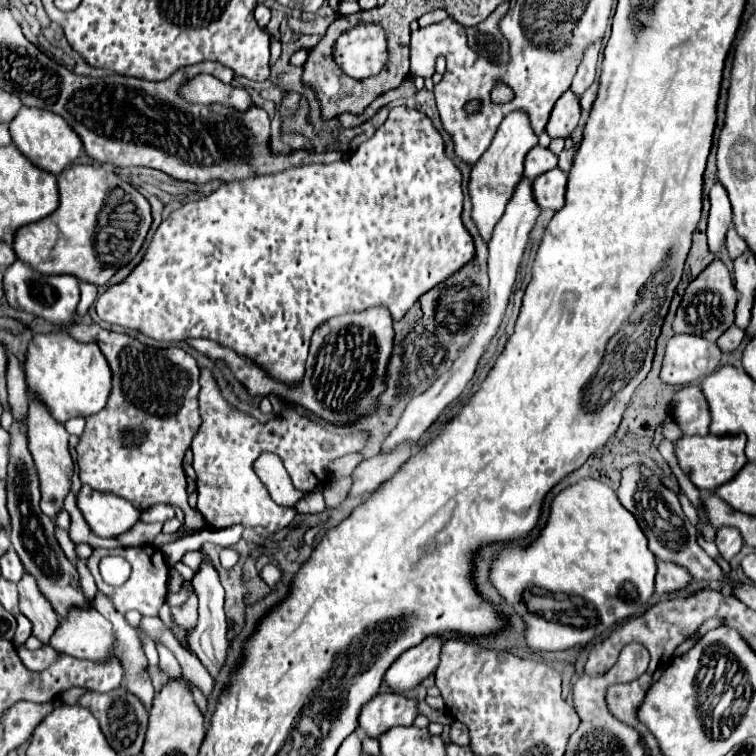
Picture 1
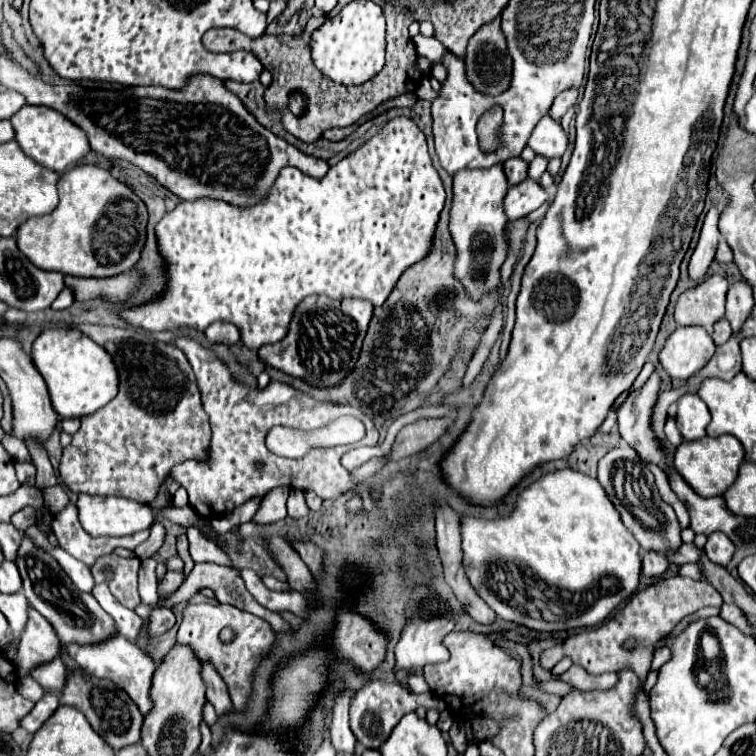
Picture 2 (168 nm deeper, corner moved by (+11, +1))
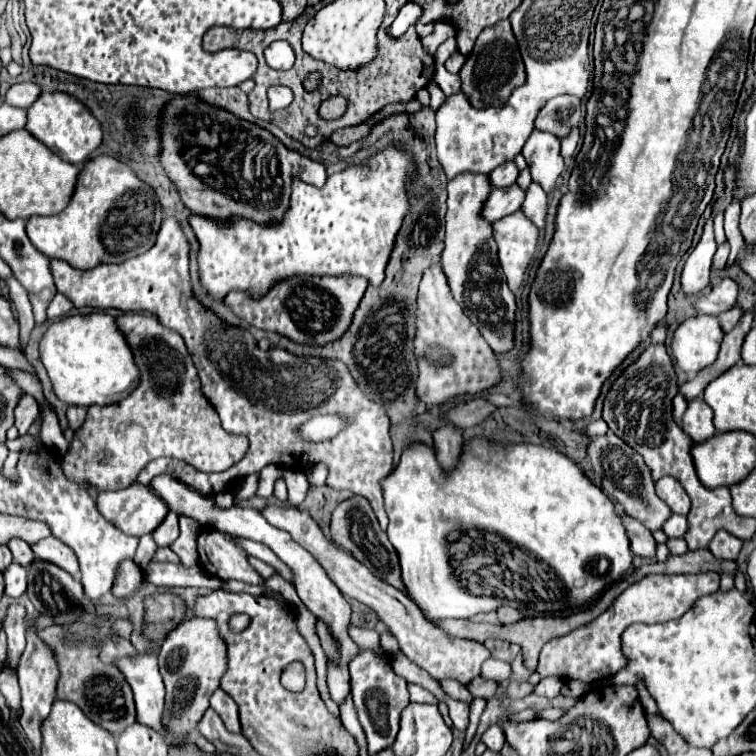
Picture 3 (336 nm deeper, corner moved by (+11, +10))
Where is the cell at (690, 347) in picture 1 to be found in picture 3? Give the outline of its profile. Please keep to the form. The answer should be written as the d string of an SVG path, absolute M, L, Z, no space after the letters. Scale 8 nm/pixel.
M697 315L685 319L673 337L673 355L677 365L693 375L709 367L719 353L723 341L723 329L713 315Z

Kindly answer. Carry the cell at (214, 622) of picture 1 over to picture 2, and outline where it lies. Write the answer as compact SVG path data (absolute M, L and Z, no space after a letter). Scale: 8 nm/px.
M201 660L201 676L203 676L205 684L207 684L207 700L215 706L217 714L223 714L223 712L231 710L233 704L231 704L229 692L227 692L227 686L225 686L225 682L219 678L217 668L213 666L213 662Z

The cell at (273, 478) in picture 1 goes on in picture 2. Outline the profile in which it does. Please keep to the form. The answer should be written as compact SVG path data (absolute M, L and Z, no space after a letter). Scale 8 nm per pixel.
M273 488L269 490L261 504L259 504L259 510L257 510L257 516L253 516L253 522L255 524L273 524L273 522L279 522L287 516L287 510L285 510L285 500L289 495L289 488Z

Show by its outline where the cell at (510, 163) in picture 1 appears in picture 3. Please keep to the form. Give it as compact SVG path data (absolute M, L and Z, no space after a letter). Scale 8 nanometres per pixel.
M463 173L447 185L447 212L445 216L445 249L441 255L443 273L449 279L451 293L465 315L477 325L485 341L495 353L507 353L515 341L515 297L507 287L505 273L497 259L497 243L493 241L491 223L481 217L491 183L487 175Z

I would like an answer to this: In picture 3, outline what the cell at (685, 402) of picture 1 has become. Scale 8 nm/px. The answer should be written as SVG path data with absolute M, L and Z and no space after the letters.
M703 399L689 401L681 427L695 443L703 443L717 433L715 425L713 425L713 411Z

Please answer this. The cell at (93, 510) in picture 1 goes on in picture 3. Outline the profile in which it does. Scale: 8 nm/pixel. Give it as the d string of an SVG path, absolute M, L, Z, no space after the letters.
M139 483L121 491L99 493L97 507L107 521L135 537L153 533L169 513L167 505L147 485Z

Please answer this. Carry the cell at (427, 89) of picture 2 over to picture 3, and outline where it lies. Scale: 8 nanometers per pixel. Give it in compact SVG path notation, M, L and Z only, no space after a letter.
M443 64L435 65L433 81L441 87L446 96L453 95L461 89L459 74L449 73Z

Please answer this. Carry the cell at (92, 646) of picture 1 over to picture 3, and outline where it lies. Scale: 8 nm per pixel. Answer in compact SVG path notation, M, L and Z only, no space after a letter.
M137 653L135 657L123 657L117 661L117 667L133 689L137 723L155 729L159 735L165 735L165 725L161 721L165 709L165 687L157 667L157 655Z

